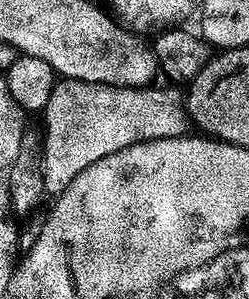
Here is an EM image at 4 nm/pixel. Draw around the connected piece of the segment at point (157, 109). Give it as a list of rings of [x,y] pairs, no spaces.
[[[73,78],[57,81],[50,100],[44,106],[44,146],[41,145],[41,170],[45,191],[52,196],[60,194],[74,177],[94,161],[102,159],[134,143],[149,142],[150,139],[179,138],[188,126],[187,113],[183,107],[183,91],[170,88],[158,90],[155,86],[129,87],[100,85],[93,82],[76,81]]]

